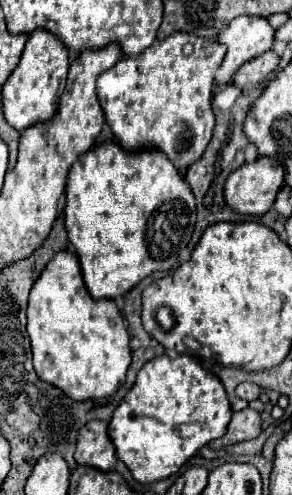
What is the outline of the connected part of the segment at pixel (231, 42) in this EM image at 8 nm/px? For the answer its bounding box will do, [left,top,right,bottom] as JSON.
[216,16,276,84]

